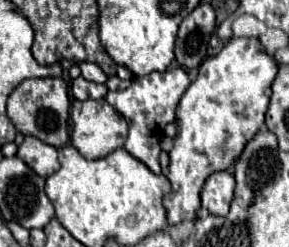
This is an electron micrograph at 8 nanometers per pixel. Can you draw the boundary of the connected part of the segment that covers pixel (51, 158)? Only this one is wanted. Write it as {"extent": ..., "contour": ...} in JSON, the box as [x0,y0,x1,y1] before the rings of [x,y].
{"extent":[17,137,59,177],"contour":[[[25,137],[17,151],[17,157],[25,161],[41,177],[49,177],[51,173],[57,171],[59,167],[57,155],[59,151],[55,147],[49,147],[47,143],[41,143],[39,139],[33,137]]]}

